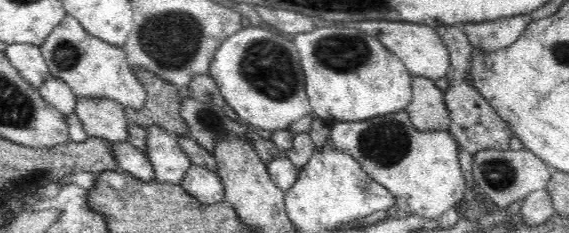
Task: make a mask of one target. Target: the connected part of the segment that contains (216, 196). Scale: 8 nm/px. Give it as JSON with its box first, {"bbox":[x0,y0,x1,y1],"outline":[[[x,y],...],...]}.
{"bbox":[181,164,224,205],"outline":[[[192,164],[181,185],[187,193],[204,205],[224,200],[224,186],[220,177],[204,166]]]}

